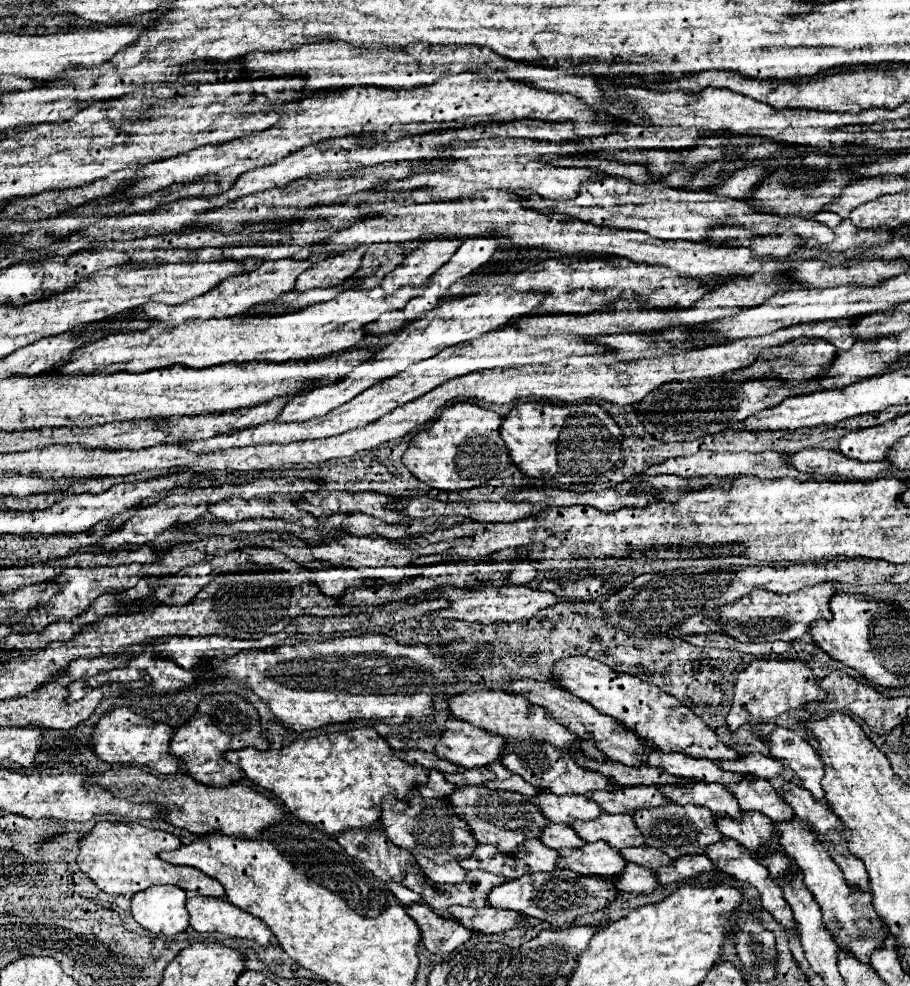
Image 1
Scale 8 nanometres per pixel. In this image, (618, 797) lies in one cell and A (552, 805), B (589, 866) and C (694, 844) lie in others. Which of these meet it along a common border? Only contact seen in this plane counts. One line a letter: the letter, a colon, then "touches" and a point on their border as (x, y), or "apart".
A: touches (596, 803)
B: apart
C: touches (650, 807)

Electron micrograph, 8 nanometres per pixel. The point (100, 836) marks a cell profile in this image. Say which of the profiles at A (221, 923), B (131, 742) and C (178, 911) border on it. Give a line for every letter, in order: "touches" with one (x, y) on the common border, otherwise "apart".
A: touches (206, 895)
B: apart
C: touches (162, 884)

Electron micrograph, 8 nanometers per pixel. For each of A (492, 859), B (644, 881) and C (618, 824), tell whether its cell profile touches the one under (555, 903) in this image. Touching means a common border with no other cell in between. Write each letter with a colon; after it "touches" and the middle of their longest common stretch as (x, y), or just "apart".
A: touches (530, 873)
B: touches (613, 884)
C: apart

